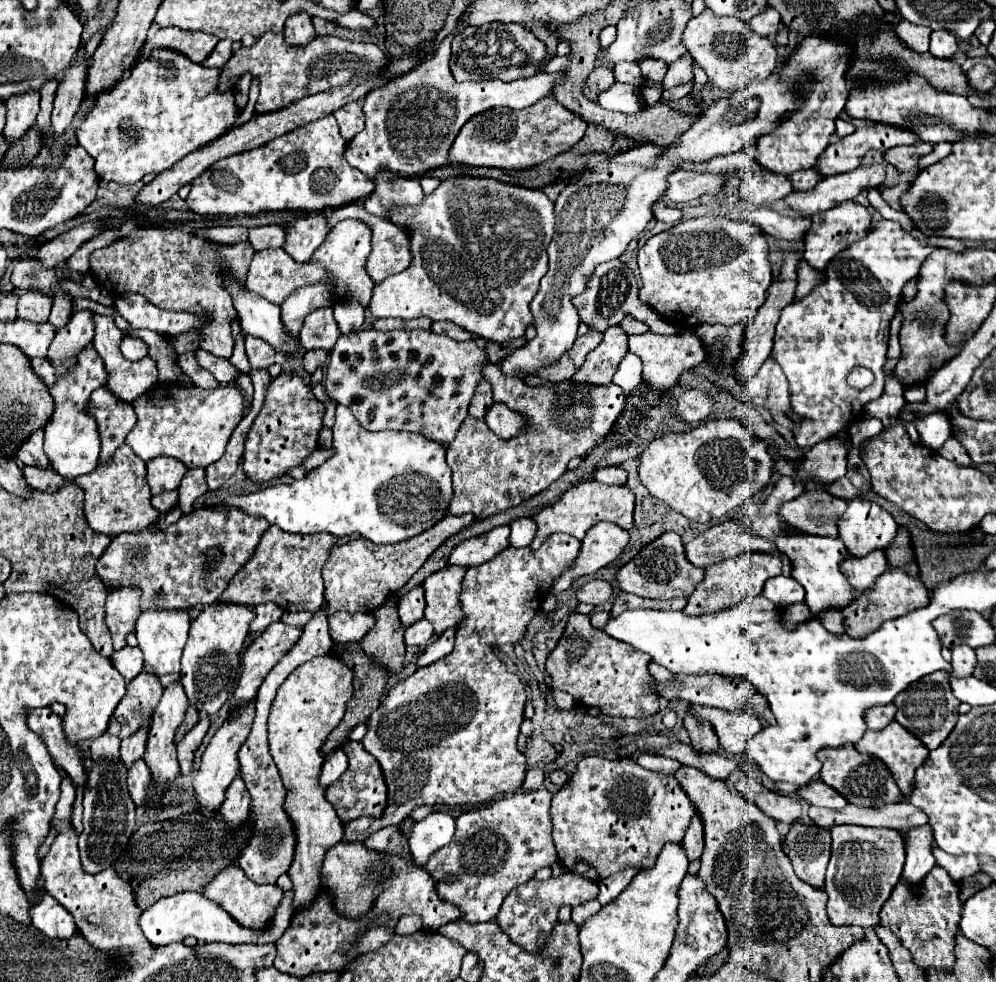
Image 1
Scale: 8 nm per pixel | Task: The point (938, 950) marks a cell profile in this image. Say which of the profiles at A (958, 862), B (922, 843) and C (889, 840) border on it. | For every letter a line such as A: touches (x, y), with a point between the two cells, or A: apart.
A: touches (947, 873)
B: touches (920, 884)
C: touches (886, 900)

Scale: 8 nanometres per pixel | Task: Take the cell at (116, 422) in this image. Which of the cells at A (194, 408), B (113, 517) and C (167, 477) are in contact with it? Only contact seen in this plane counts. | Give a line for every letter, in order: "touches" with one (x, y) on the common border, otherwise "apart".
A: touches (133, 423)
B: touches (112, 454)
C: apart

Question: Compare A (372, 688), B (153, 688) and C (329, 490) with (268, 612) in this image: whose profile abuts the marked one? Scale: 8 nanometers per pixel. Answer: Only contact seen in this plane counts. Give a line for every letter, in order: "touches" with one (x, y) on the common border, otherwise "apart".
A: apart
B: apart
C: apart

